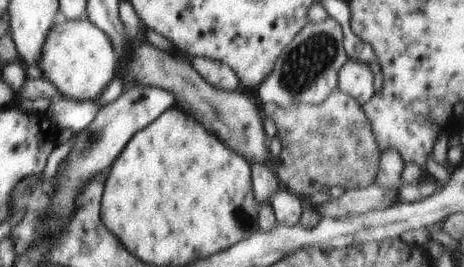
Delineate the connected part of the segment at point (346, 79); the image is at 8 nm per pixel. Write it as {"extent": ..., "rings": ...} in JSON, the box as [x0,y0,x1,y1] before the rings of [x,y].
{"extent":[338,59,375,104],"rings":[[[357,59],[349,60],[341,67],[338,87],[357,102],[367,104],[375,94],[375,76],[369,66]]]}

